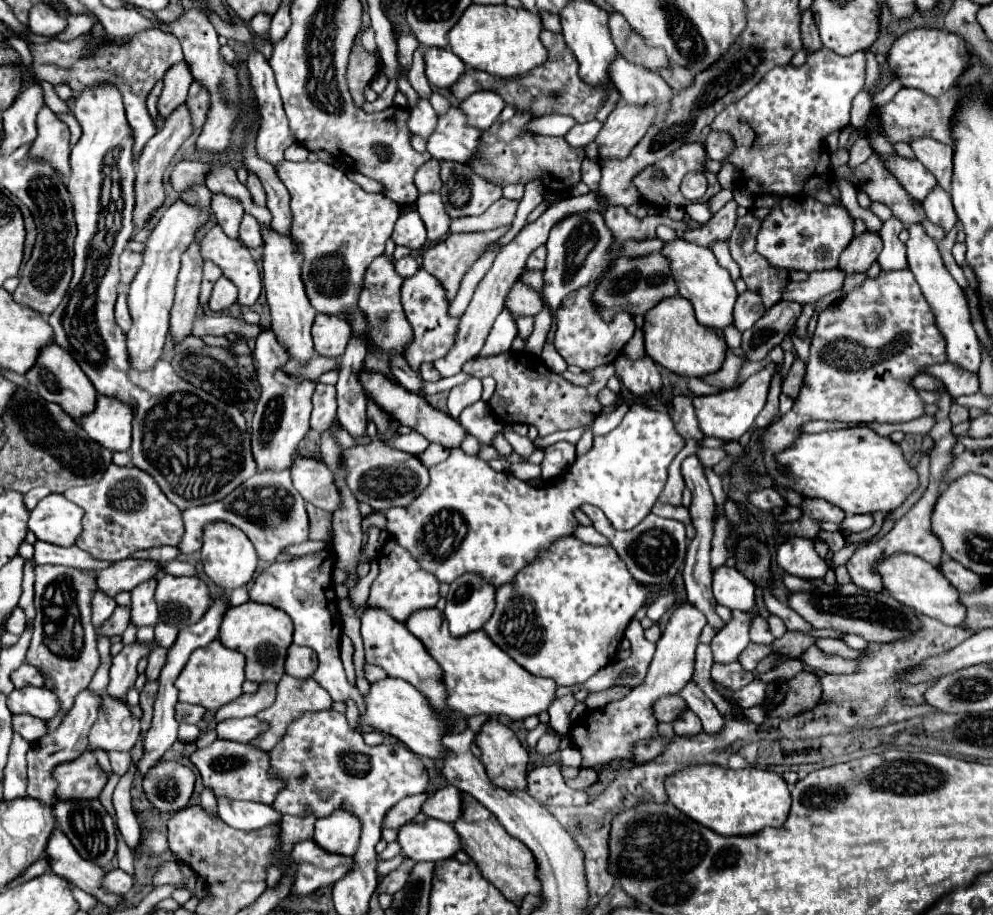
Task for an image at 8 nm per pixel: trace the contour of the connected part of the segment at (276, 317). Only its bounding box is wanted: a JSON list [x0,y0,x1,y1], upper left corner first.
[260,226,316,362]

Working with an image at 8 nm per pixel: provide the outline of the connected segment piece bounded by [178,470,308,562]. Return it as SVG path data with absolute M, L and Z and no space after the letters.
M290 470L256 472L224 500L206 506L188 508L182 512L182 518L184 518L186 534L178 548L184 554L202 548L202 530L208 522L230 522L232 526L238 526L250 538L260 560L264 562L274 562L282 552L282 548L286 548L288 544L300 544L308 538L308 514L304 508L304 498L292 486Z

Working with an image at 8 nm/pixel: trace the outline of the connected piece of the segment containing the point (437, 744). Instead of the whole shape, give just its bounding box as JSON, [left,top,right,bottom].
[362,676,468,760]

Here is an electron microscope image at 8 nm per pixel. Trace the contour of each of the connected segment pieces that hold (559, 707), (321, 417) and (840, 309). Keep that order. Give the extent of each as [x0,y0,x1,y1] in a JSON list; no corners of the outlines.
[[550,696,578,734],[310,382,336,434],[764,268,948,476]]

